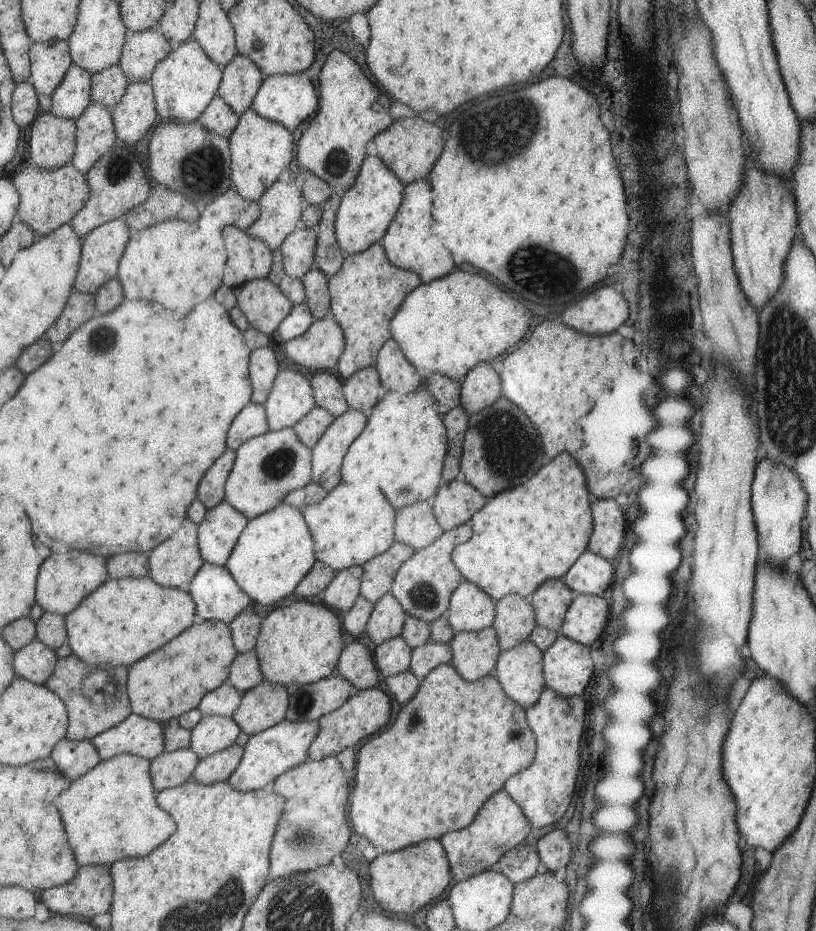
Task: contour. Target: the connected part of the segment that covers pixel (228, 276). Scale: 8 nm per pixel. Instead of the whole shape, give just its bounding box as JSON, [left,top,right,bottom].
[222,225,272,290]

